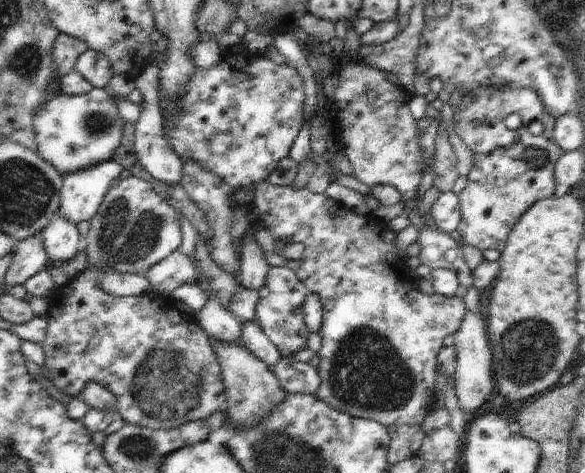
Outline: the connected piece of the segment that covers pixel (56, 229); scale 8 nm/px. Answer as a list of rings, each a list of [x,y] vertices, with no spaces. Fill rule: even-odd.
[[[59,218],[59,220],[49,222],[49,226],[39,232],[39,236],[41,236],[43,248],[49,256],[49,260],[53,260],[53,262],[71,260],[79,252],[79,248],[83,246],[83,240],[77,234],[75,224],[67,218]]]

